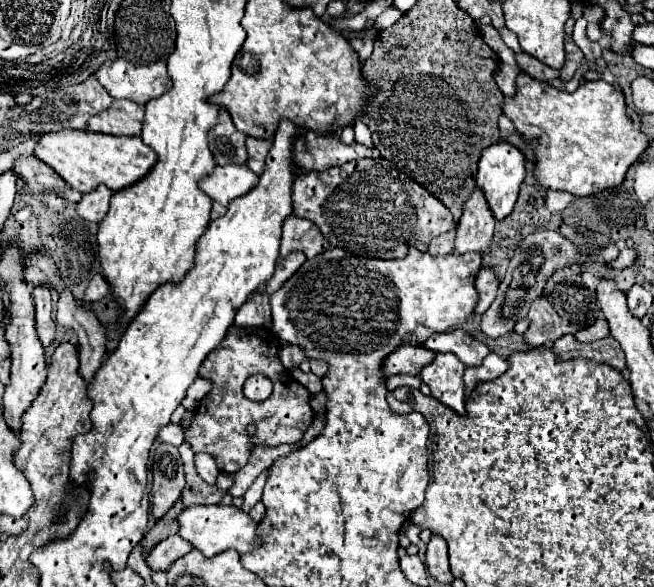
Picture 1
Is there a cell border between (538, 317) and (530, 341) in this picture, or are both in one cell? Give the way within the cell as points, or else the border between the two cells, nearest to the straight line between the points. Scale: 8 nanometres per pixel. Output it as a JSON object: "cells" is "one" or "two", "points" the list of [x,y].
{"cells":"one","points":[[536,329]]}

